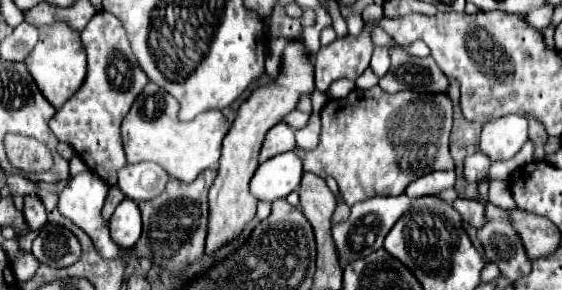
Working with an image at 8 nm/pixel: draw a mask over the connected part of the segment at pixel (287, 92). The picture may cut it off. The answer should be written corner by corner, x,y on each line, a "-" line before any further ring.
291,38
281,56
281,68
275,80
253,90
253,94
241,104
237,118
223,140
219,172
215,182
209,188
209,234
207,234
207,252
217,250
227,244
231,238
239,236
243,226
255,218
257,200
249,192
249,180
259,166
259,150
265,140
265,134
283,118
293,112
299,104
299,98
305,92
313,92
313,56
307,52
305,38

